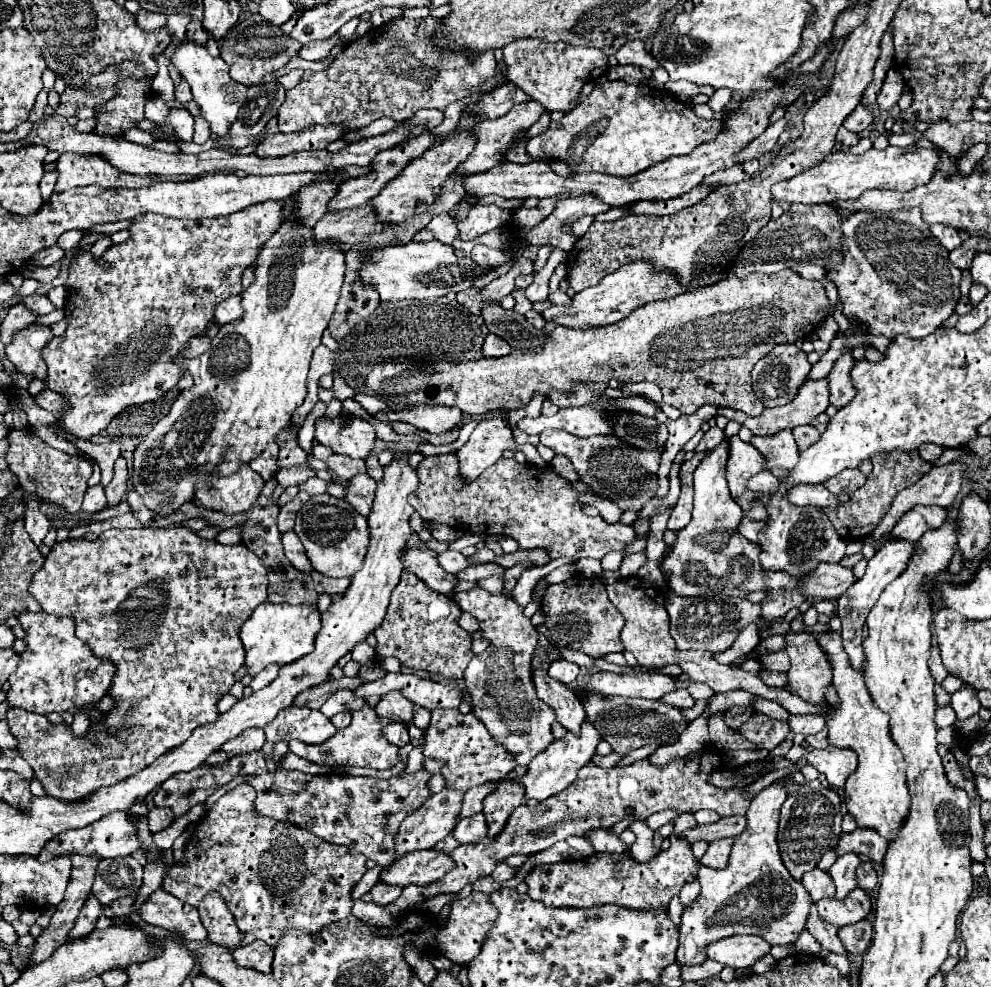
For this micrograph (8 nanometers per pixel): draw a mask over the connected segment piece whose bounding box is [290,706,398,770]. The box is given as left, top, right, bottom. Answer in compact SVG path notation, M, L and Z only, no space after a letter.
M362 706L360 710L352 712L352 722L346 728L336 730L332 738L328 738L322 744L304 744L300 740L290 742L290 752L294 752L300 758L306 758L316 764L326 764L326 766L368 766L368 768L390 768L396 764L396 746L386 740L382 734L380 718L374 712L372 706Z

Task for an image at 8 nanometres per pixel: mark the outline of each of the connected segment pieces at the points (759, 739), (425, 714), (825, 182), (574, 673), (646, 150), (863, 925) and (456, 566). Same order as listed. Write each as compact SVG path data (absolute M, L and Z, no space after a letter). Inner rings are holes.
M754 714L754 716L750 716L748 722L742 724L740 734L744 738L748 738L750 742L758 744L760 748L774 750L780 742L784 742L784 738L788 734L788 726L786 726L786 722L770 720L764 714Z
M414 706L414 720L412 720L418 728L428 728L430 722L430 710L422 708L422 706Z
M888 146L884 150L870 148L862 156L854 156L848 152L832 152L826 156L820 164L804 170L802 174L778 182L772 186L772 198L776 202L786 204L832 204L836 200L856 200L862 196L862 192L872 188L884 188L884 190L912 190L918 184L926 184L938 164L940 152L926 150L920 146L906 146L896 148Z
M556 660L556 662L552 662L548 674L550 674L554 680L562 682L562 684L572 684L572 682L578 678L578 670L580 670L580 666L574 664L574 662Z
M612 80L596 84L578 110L552 122L544 134L532 138L528 142L528 154L540 160L564 160L574 172L634 176L670 156L690 154L702 142L716 138L718 130L722 130L722 120L698 118L666 90Z
M864 920L864 922L844 926L844 928L840 928L838 936L840 936L844 948L850 950L850 954L864 954L872 942L872 924L868 920Z
M446 550L446 552L438 554L436 560L438 560L438 564L440 564L446 572L450 572L450 574L456 574L456 572L460 572L460 570L466 568L466 558L464 558L460 552L448 552L448 550Z

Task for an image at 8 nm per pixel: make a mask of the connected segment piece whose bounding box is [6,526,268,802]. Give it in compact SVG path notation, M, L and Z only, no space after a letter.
M178 526L178 528L160 528L160 530L152 530L152 528L138 528L138 530L106 530L100 534L100 538L96 542L90 542L86 538L76 538L76 540L64 540L52 546L50 554L46 556L44 566L34 574L32 584L30 584L30 594L34 594L34 598L42 604L44 612L50 614L58 614L58 616L72 616L76 620L76 636L84 642L88 642L88 646L94 650L94 654L102 656L102 658L110 658L118 670L118 676L114 674L114 684L110 688L110 696L116 700L116 710L106 714L106 726L108 732L86 732L84 738L74 738L72 736L72 728L66 724L58 724L52 726L46 716L40 714L32 714L26 712L22 708L8 708L6 714L6 722L10 726L12 736L20 742L18 744L18 752L22 754L22 758L26 758L26 762L32 766L36 778L44 784L46 794L52 798L58 798L62 802L80 802L86 800L90 794L94 794L98 788L102 786L114 786L116 782L122 782L126 778L130 778L132 774L136 774L138 770L144 770L146 766L150 766L158 756L166 754L168 750L176 748L180 742L188 740L188 736L194 732L194 728L216 722L218 718L218 708L216 702L228 694L228 690L234 684L234 674L242 668L242 662L246 658L244 650L242 650L242 642L238 636L240 626L250 618L250 614L254 612L254 608L262 602L266 602L266 568L262 566L260 558L254 556L254 552L246 550L246 546L236 544L236 546L220 546L214 540L202 540L196 536L196 532Z

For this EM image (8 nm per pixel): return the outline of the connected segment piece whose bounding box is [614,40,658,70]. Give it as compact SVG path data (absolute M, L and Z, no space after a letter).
M626 42L626 46L622 46L616 54L620 64L634 64L640 68L658 68L658 62L654 62L654 58L650 58L650 52L644 48L644 42Z

